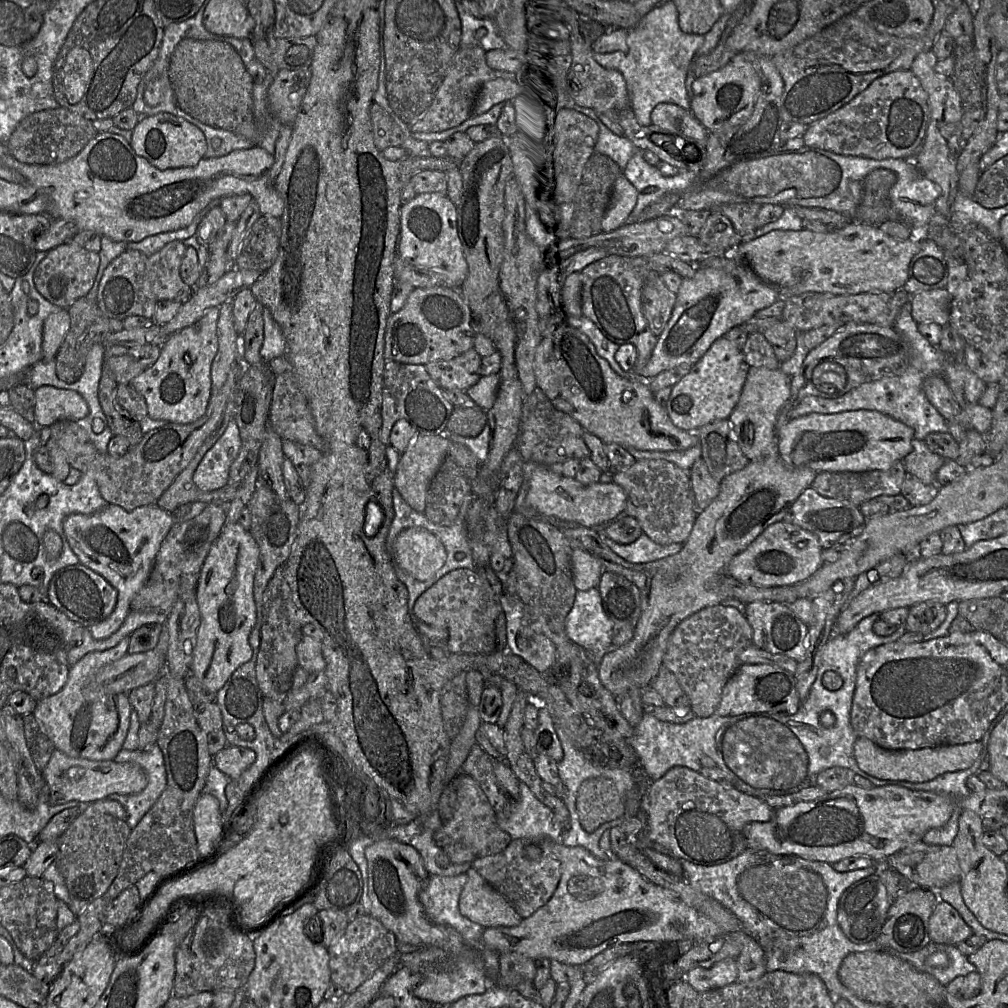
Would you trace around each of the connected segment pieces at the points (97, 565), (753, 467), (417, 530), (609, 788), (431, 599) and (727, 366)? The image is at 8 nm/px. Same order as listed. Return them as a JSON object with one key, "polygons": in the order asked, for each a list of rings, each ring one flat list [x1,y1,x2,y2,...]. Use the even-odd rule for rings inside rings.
{"polygons":[[[108,504,91,515,71,514,65,518,63,530,80,563,103,576,118,591,117,603,110,616,88,627,95,639,111,636,132,611,130,602,146,583,161,543,175,522,173,514,156,505,127,511,117,505]],[[778,451,778,457,766,457,760,461,750,461,747,466,743,469,736,471,728,476,726,476,720,483,720,491,718,496,712,501,712,503,703,511,699,511,698,516,695,520,692,532,685,542,683,548,675,555,656,560,649,563,641,563,641,564,634,564,628,562,627,560,623,559,616,553,614,553,610,547,605,543,603,536,601,534,601,530,599,529,592,529,584,526,579,526,577,528,566,528,561,529,565,535,565,537,569,540,570,544,573,548,583,549,592,555,594,555,602,564,604,571,613,572,619,575,626,577,628,580,633,582,641,592,641,615,639,621,636,625,634,635,632,639,626,643,625,645,618,647,618,648,611,648,606,654,603,656,600,665,598,666,598,672,600,680,603,686,609,690,615,698,618,698,624,695,628,690,639,687,645,688,649,687,651,681,657,676,660,667,663,665,663,657,667,649,667,643,670,635,672,634,675,627,684,619,691,616,692,614,698,612,699,610,713,605,718,605,722,601,728,599,727,593,725,592,725,576,726,567,731,559,737,555,738,553,745,550,768,526,774,524,776,522,784,520,785,516,787,515,791,505,796,501,799,495,808,487,811,486,815,477,819,472,807,468,807,467,790,467,786,465,782,459,780,458,780,454]],[[410,527,397,535,393,557,413,578,426,581,444,565,447,553,436,535,421,527]],[[604,776,585,780,579,790,576,808,582,827,593,832,602,824,625,815,624,797,614,782]],[[458,568,443,575,417,598,414,616,430,626,447,628,449,636,445,648,449,653,489,654,498,649,494,625,486,611,484,582,476,568]],[[724,336,717,339,689,373,673,386,665,407,674,425,697,432,710,422,729,418,739,401,749,369,741,349]]]}

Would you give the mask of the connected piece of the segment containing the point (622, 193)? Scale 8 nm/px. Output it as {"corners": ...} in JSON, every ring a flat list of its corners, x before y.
{"corners":[[622,172,614,182,610,201,602,219,602,231,609,232,624,225,637,202,637,190]]}

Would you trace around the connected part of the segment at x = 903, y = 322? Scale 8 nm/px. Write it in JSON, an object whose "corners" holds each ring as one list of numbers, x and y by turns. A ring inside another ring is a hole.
{"corners":[[911,300,899,312,894,328,899,332,909,348,909,362,903,372,864,383,837,398,820,396,804,397,789,413,789,419,810,413,833,414,854,410,875,410,892,417,914,430,914,439,924,440,930,433,949,432,948,423,929,402,923,389,923,382,933,375,941,375,946,365,946,354,938,346,931,345,918,331,918,323,911,314]]}

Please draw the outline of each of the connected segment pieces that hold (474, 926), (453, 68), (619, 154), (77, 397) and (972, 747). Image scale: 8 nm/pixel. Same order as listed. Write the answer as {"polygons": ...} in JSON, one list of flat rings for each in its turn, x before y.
{"polygons":[[[466,873,457,876,430,875,419,893,419,901,432,923,453,928,468,946,481,948,485,928,463,916,459,910,460,894,467,879]],[[478,46,459,48,437,89,424,116,408,124,412,133,436,133,459,126,473,115,473,108,482,85,490,80,516,80,516,74,491,69,486,63,486,51]],[[594,116,594,120,599,127,594,151,609,156,623,171,637,147,626,136,620,136,611,131,599,117]],[[53,386,34,389,35,424,50,427,59,420,79,420,86,417,89,407,85,399,76,391]],[[858,737,854,743,854,757,861,770,884,780,926,782,947,772,965,770,971,767,981,755,983,744,975,741,959,745,941,745,932,748,888,750,868,738]]]}

